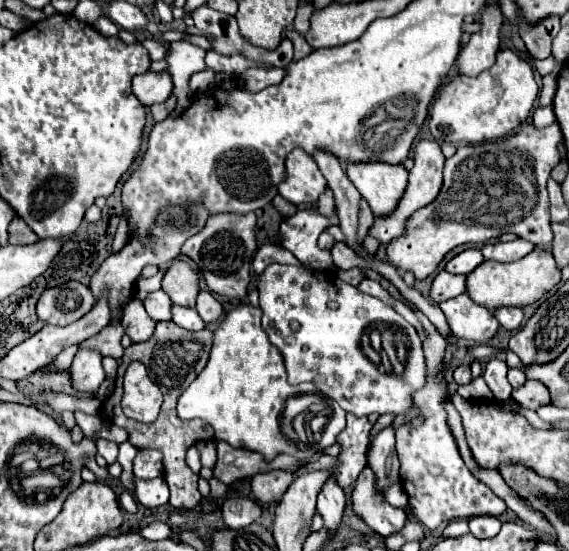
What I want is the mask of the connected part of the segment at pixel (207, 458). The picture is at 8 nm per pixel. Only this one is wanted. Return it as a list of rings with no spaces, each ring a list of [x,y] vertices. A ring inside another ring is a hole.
[[[207,440],[207,442],[201,442],[197,446],[199,446],[199,452],[201,452],[203,466],[213,468],[215,462],[217,462],[217,446],[215,446],[215,440]]]

